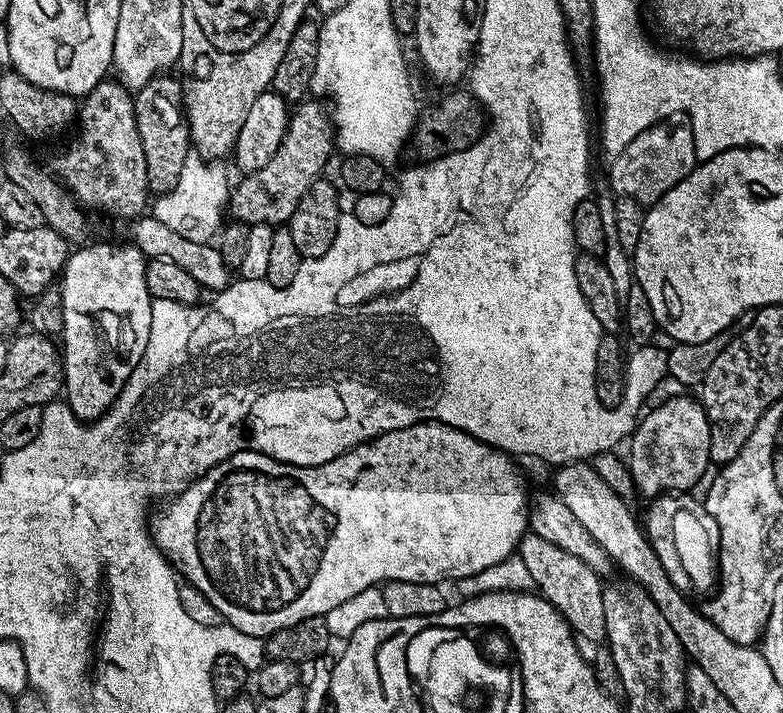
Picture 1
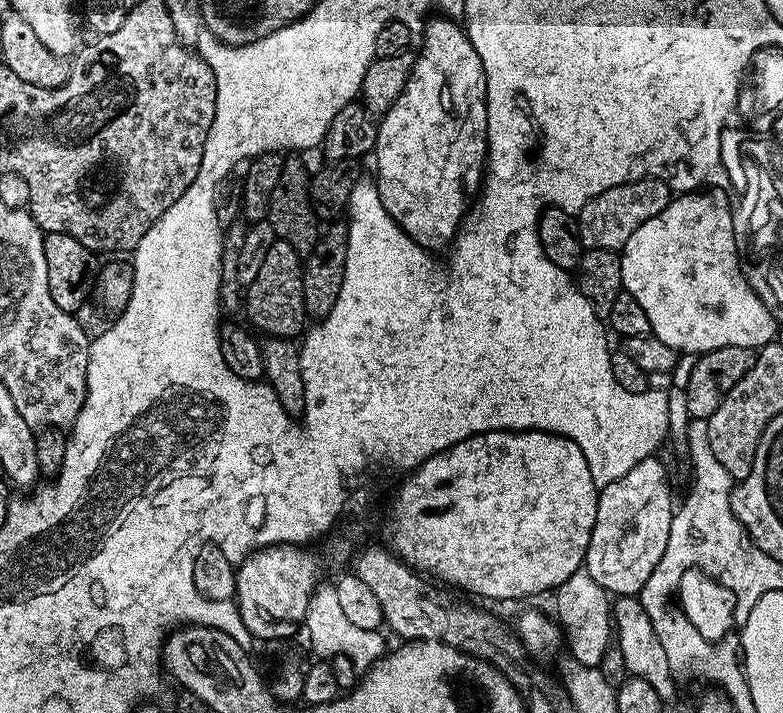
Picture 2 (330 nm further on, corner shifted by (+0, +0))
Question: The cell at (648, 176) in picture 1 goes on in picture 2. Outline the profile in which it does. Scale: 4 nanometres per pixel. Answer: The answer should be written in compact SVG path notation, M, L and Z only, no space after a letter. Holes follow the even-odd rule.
M641 178L629 184L615 184L610 190L598 193L579 209L580 241L584 243L585 249L623 249L630 234L634 234L642 222L650 222L654 214L662 214L673 196L673 189L663 178Z

